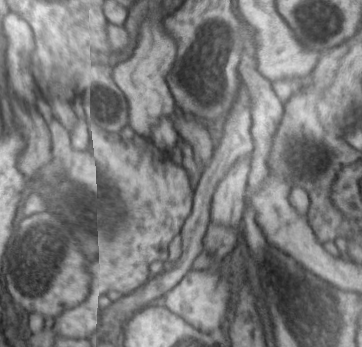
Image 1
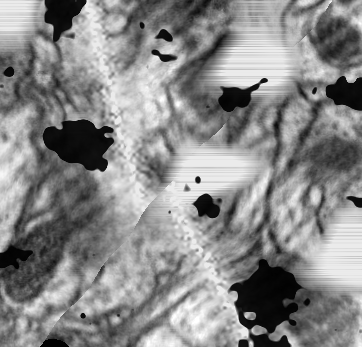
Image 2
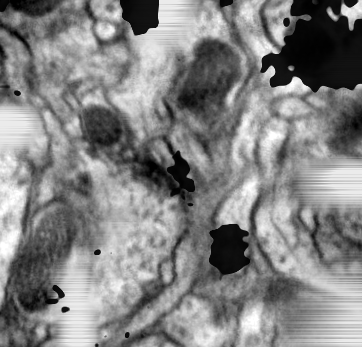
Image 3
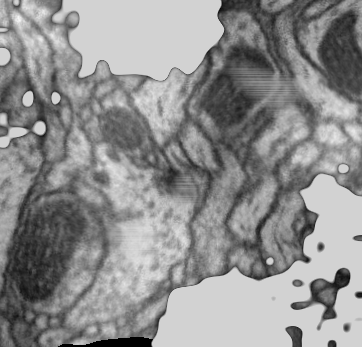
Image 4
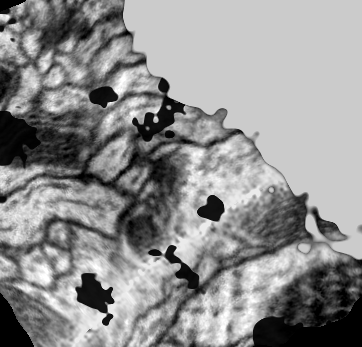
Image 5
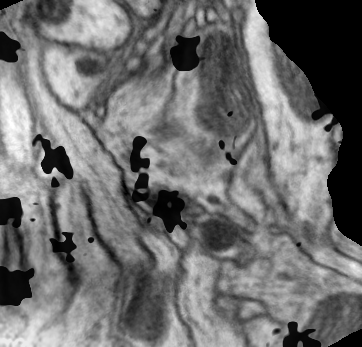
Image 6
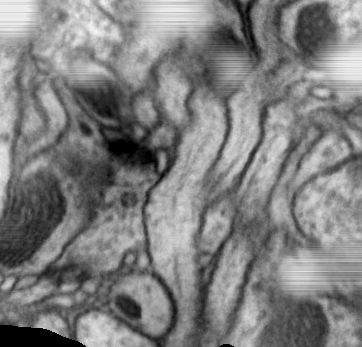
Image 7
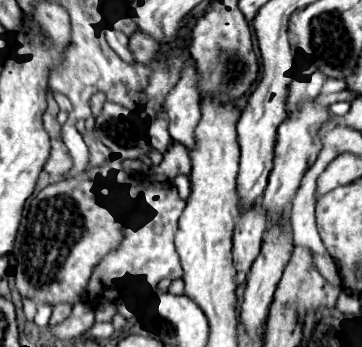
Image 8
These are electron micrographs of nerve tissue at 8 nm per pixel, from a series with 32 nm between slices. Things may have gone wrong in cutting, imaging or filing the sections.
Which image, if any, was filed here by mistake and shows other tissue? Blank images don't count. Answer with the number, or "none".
none

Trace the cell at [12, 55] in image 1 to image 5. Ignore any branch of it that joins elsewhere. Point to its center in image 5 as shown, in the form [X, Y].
[147, 330]

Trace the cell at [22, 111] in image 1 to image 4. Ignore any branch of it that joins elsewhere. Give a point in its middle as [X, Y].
[54, 133]

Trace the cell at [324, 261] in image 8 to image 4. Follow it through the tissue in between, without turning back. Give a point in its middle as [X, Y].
[329, 297]

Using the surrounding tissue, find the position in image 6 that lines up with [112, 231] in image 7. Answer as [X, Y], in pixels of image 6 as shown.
[125, 126]

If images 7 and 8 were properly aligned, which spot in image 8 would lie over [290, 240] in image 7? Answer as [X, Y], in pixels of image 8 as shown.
[315, 253]

